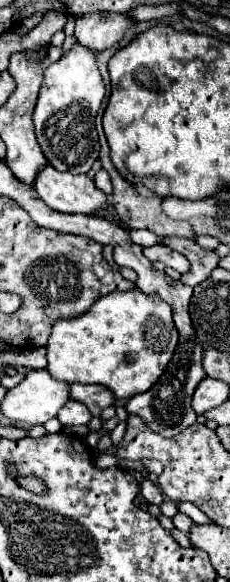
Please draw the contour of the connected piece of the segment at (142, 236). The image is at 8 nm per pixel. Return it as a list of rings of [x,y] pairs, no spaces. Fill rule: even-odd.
[[[131,230],[131,240],[145,248],[145,246],[159,244],[159,240],[163,240],[163,236],[155,236],[153,232],[147,232],[147,230]]]

